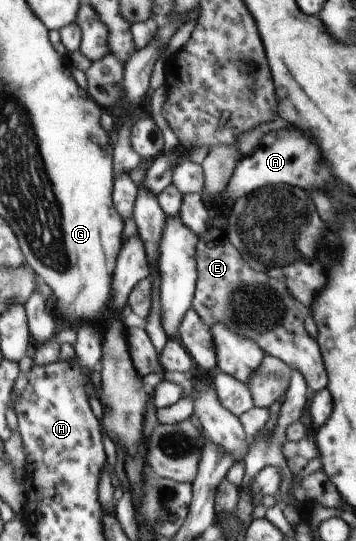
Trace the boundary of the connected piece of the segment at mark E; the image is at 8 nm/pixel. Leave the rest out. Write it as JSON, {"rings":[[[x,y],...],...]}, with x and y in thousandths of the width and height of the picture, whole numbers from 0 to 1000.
{"rings":[[[587,420],[562,436],[551,506],[539,571],[576,603],[593,606],[604,597],[624,597],[638,608],[652,606],[654,614],[716,630],[747,654],[792,665],[820,684],[837,684],[871,721],[893,726],[916,717],[924,695],[904,673],[904,651],[857,610],[865,569],[848,562],[826,566],[826,551],[787,518],[708,499],[643,447],[635,429]]]}

